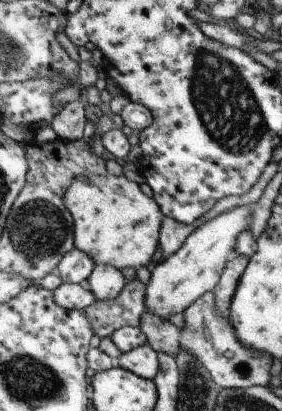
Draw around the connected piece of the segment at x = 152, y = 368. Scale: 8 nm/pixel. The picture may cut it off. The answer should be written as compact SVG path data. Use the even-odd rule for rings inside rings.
M147 345L122 353L116 365L150 380L155 379L161 369L158 351Z

